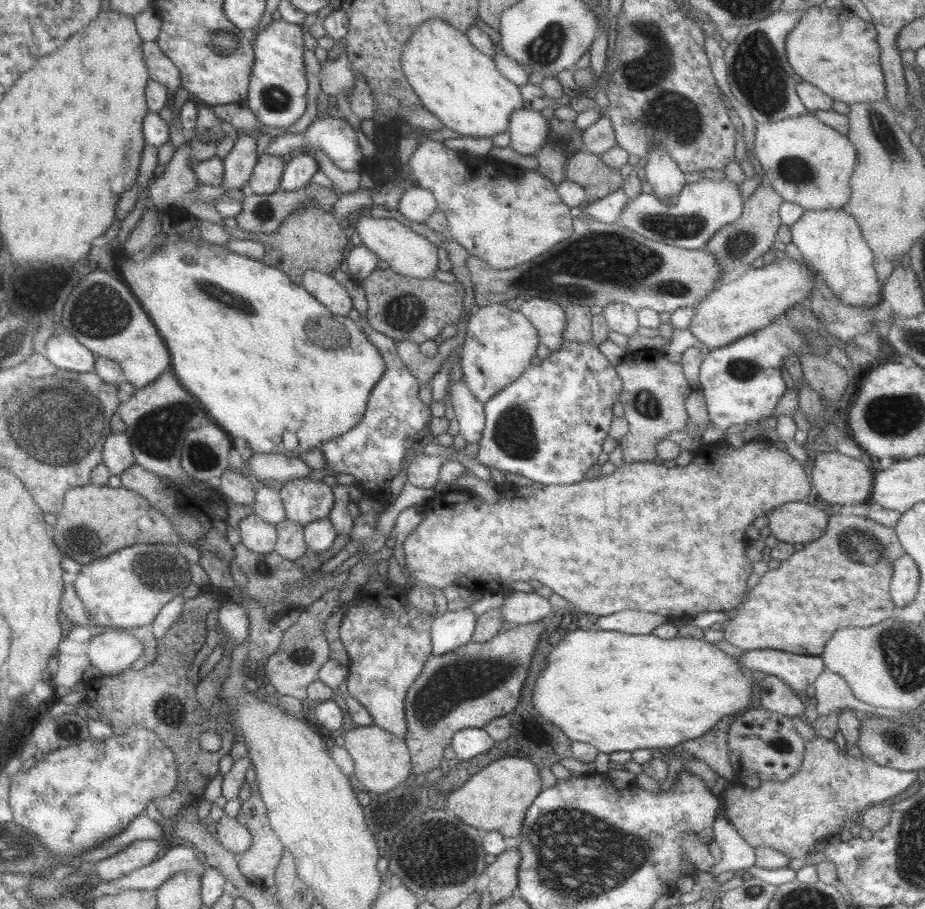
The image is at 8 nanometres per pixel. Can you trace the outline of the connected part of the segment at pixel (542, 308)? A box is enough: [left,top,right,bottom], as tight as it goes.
[519,298,567,351]

